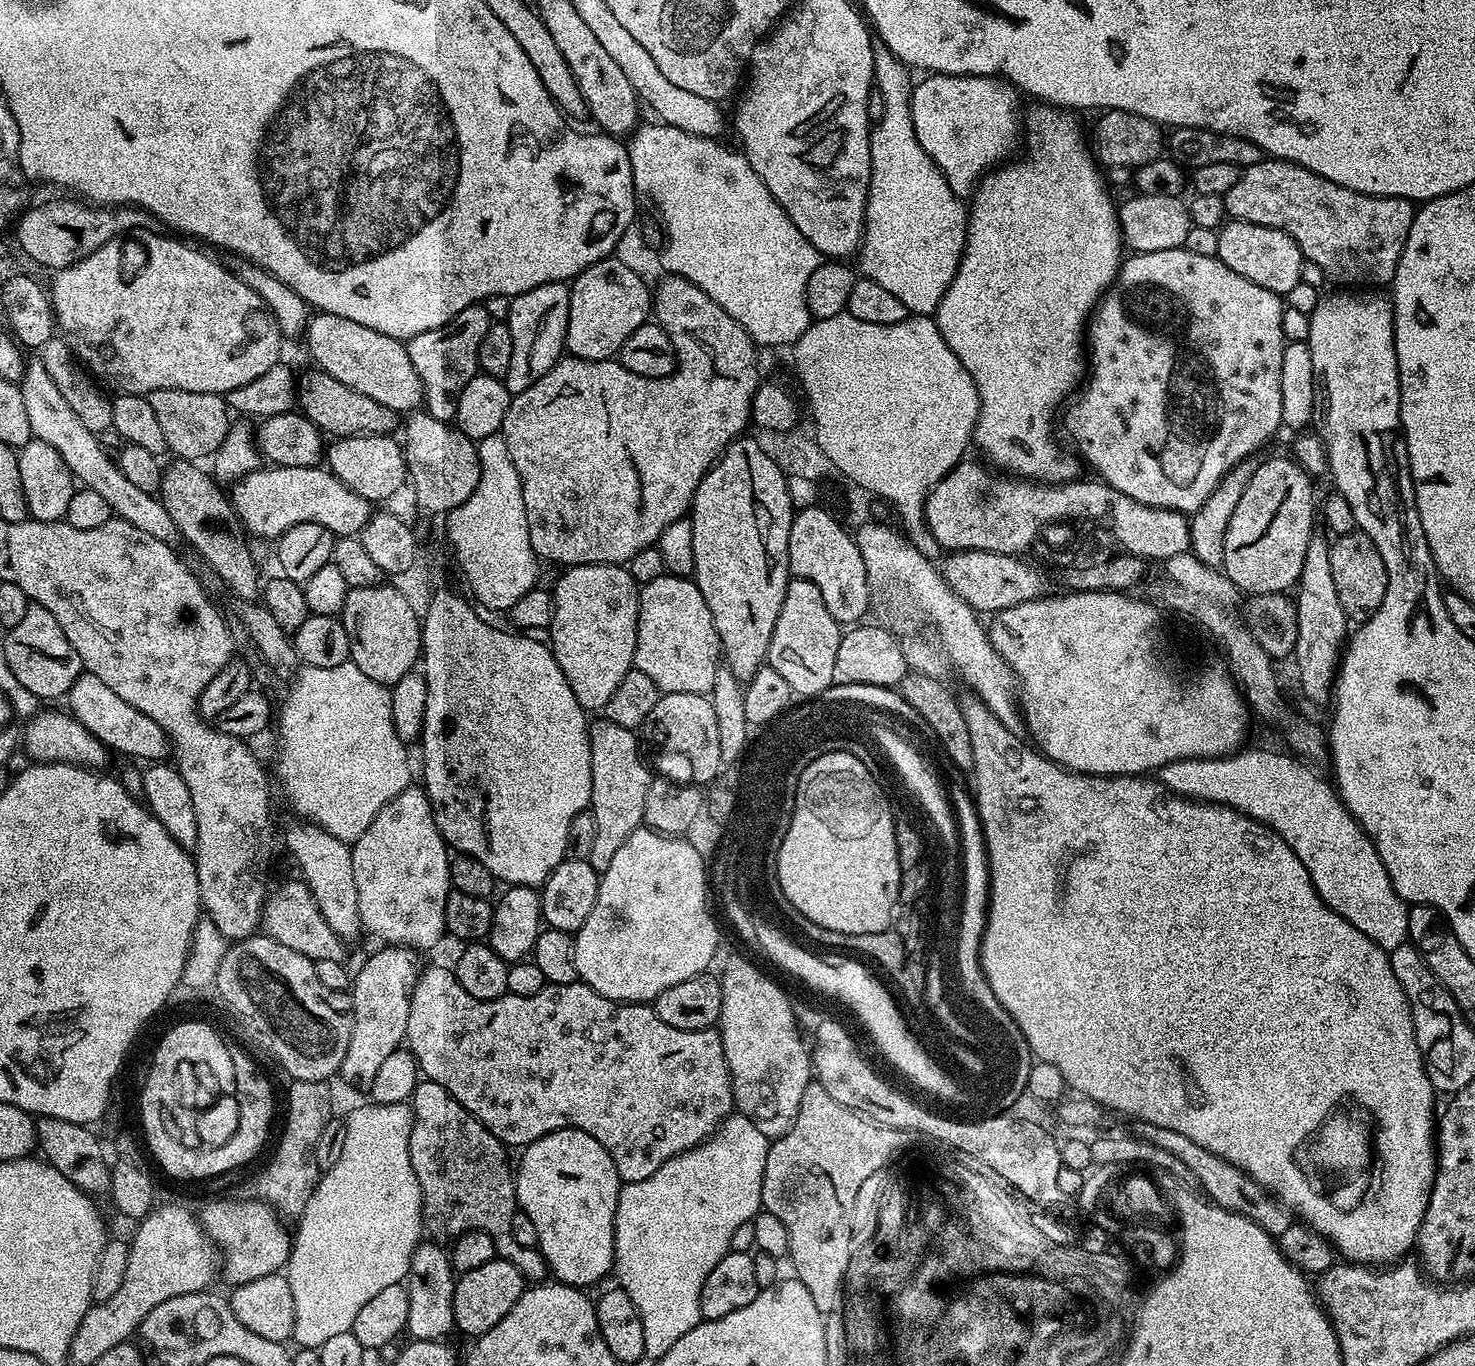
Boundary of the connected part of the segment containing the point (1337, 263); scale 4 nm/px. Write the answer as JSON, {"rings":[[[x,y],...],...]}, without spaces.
{"rings":[[[1265,158],[1259,160],[1254,166],[1243,169],[1241,171],[1238,182],[1234,182],[1234,186],[1230,186],[1230,190],[1224,196],[1225,213],[1233,220],[1241,220],[1242,222],[1254,222],[1262,226],[1270,226],[1271,228],[1283,228],[1285,232],[1290,234],[1290,238],[1294,238],[1296,245],[1300,247],[1300,253],[1304,255],[1305,260],[1322,266],[1322,274],[1329,280],[1337,280],[1340,286],[1388,286],[1391,285],[1394,274],[1396,273],[1396,263],[1404,249],[1404,243],[1408,237],[1408,231],[1412,225],[1412,217],[1414,215],[1414,204],[1411,200],[1403,200],[1402,198],[1394,198],[1393,196],[1371,196],[1370,194],[1362,194],[1350,190],[1346,186],[1338,186],[1334,182],[1330,182],[1326,178],[1322,178],[1318,174],[1314,174],[1310,170],[1306,170],[1302,166],[1298,166],[1289,160],[1278,160],[1275,158]]]}

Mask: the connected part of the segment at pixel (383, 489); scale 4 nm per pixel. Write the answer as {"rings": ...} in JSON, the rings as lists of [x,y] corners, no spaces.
{"rings":[[[342,436],[333,439],[326,448],[326,464],[354,494],[379,502],[388,500],[409,479],[404,449],[399,439],[386,436]]]}

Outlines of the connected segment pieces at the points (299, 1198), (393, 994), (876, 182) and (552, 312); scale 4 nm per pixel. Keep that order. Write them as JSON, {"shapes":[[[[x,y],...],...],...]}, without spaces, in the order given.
{"shapes":[[[[292,1080],[289,1085],[288,1117],[284,1120],[280,1141],[272,1152],[272,1161],[261,1170],[256,1180],[255,1195],[276,1209],[281,1217],[299,1218],[306,1210],[306,1202],[310,1202],[322,1175],[322,1169],[316,1161],[316,1147],[319,1135],[332,1119],[330,1084],[318,1080]]],[[[384,946],[381,952],[376,952],[357,972],[350,984],[352,997],[352,1029],[350,1030],[350,1046],[346,1046],[346,1058],[342,1058],[339,1079],[353,1084],[356,1088],[371,1089],[378,1069],[382,1067],[382,1061],[388,1055],[394,1054],[396,1048],[401,1047],[406,1040],[406,1022],[410,1016],[410,1002],[412,1001],[412,987],[416,985],[422,971],[420,964],[421,953],[415,948],[403,946]]],[[[880,46],[874,54],[872,75],[875,87],[882,92],[885,110],[870,132],[872,177],[864,238],[858,249],[859,275],[895,294],[909,313],[932,316],[960,265],[968,233],[968,208],[950,190],[943,170],[918,144],[914,118],[910,118],[914,76],[908,65]]],[[[550,282],[511,297],[506,323],[510,338],[514,338],[514,350],[510,353],[510,370],[502,378],[509,393],[530,390],[530,386],[534,386],[542,374],[550,374],[552,367],[565,355],[566,326],[570,318],[568,290],[567,283]]]]}

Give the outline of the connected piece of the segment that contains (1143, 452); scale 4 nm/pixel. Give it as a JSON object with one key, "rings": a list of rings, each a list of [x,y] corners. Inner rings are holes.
{"rings":[[[1182,247],[1157,252],[1137,252],[1129,257],[1129,260],[1127,257],[1121,263],[1119,276],[1105,292],[1104,299],[1100,301],[1086,329],[1090,371],[1082,391],[1063,409],[1064,432],[1072,439],[1071,447],[1078,453],[1079,459],[1087,467],[1089,464],[1096,471],[1093,473],[1114,490],[1146,506],[1195,514],[1210,498],[1210,494],[1214,494],[1228,471],[1242,461],[1255,457],[1255,452],[1276,431],[1281,431],[1282,354],[1286,343],[1282,334],[1282,314],[1286,304],[1277,293],[1250,282],[1250,278],[1242,278],[1242,274],[1234,274],[1230,266],[1226,266],[1215,256],[1202,258],[1202,254],[1190,254],[1190,250]]]}

